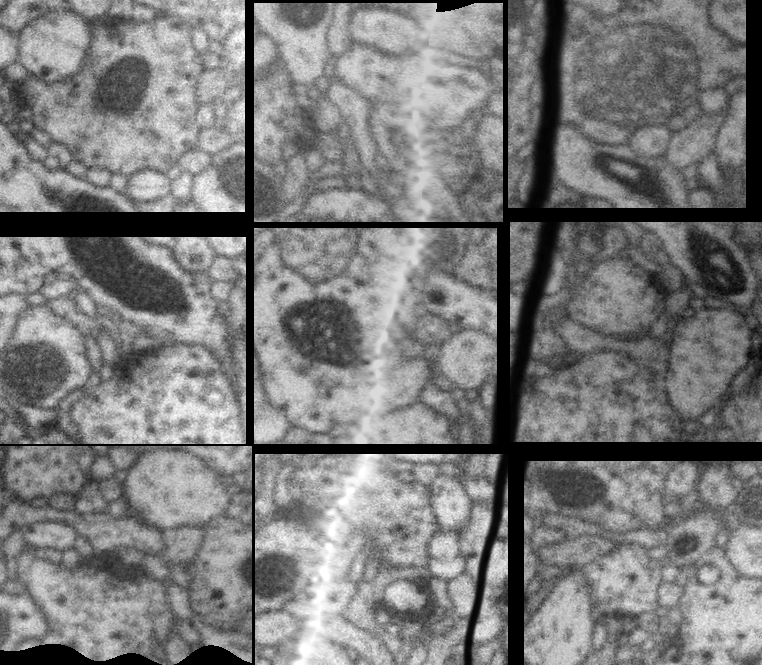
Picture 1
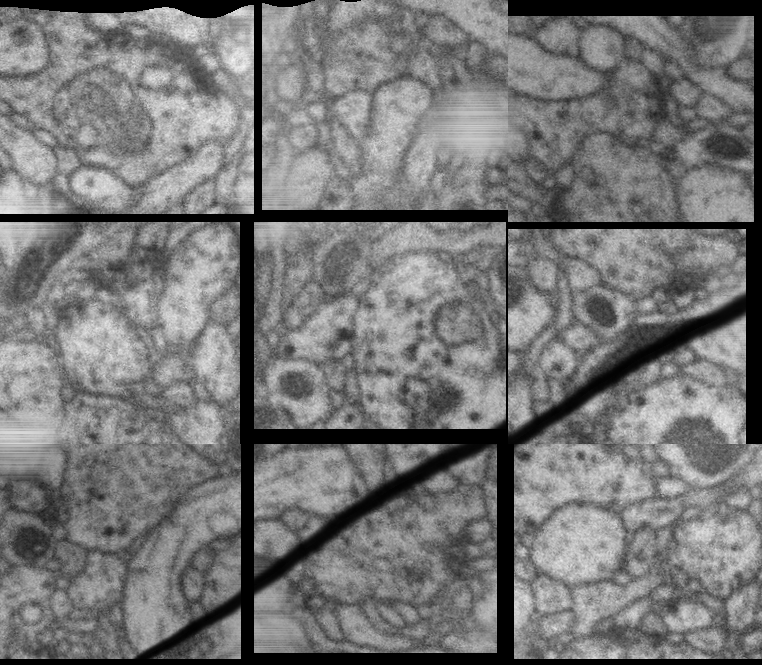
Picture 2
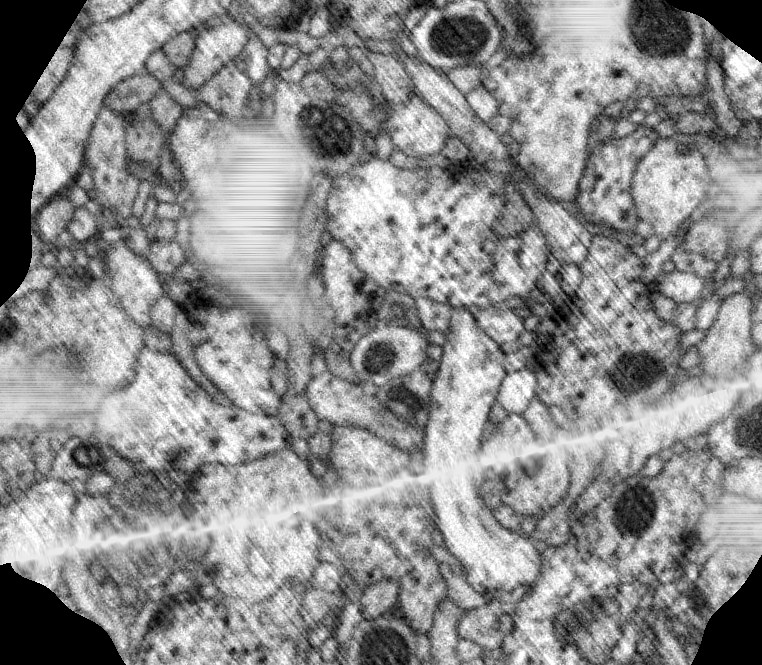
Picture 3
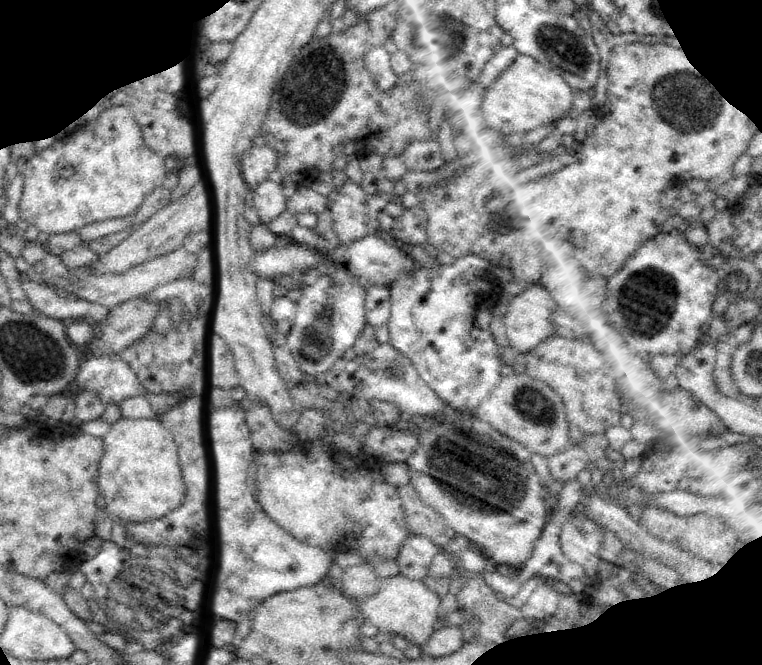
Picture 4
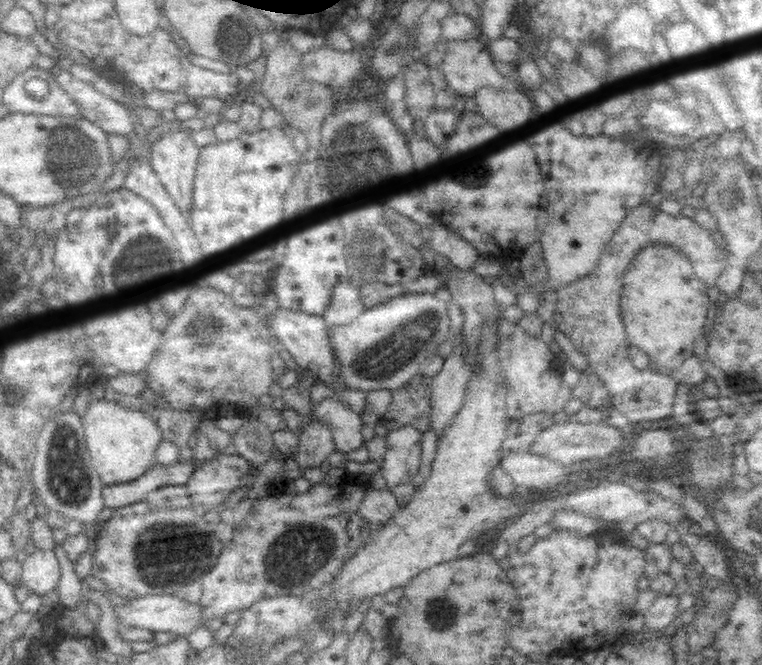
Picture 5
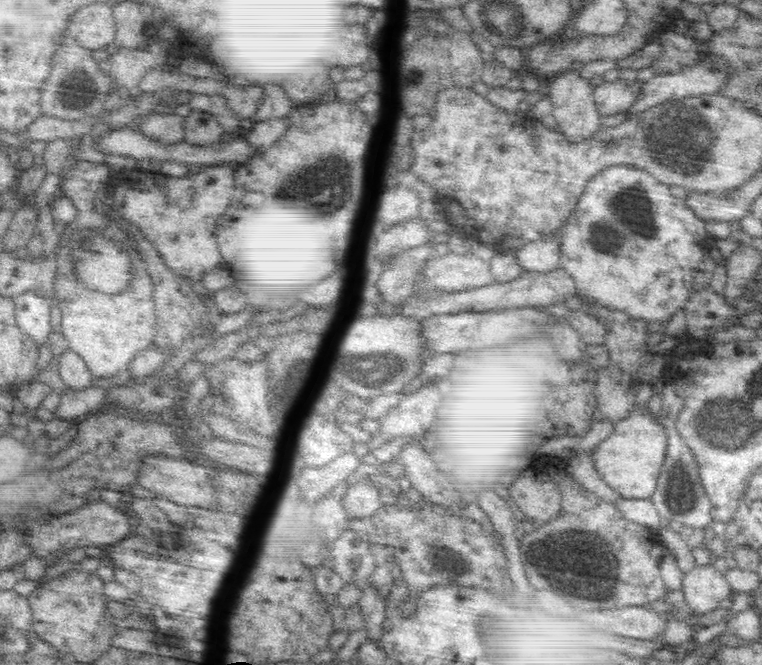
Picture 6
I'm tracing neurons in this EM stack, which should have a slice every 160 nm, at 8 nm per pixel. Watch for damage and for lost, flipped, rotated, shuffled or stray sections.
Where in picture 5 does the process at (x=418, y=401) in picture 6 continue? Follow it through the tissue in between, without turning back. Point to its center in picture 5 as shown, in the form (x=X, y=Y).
(x=346, y=425)

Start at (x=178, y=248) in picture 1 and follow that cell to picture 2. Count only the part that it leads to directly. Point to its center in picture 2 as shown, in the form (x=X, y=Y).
(x=558, y=361)

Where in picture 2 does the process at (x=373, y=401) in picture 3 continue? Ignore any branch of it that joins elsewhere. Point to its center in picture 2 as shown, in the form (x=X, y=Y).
(x=216, y=358)

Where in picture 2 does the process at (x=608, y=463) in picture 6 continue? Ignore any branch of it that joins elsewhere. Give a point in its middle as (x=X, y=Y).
(x=582, y=545)

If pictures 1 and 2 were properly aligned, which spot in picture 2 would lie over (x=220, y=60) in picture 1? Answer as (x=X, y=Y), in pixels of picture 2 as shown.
(x=550, y=178)

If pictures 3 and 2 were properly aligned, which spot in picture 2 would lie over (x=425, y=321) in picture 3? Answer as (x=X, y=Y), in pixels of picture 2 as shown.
(x=349, y=410)

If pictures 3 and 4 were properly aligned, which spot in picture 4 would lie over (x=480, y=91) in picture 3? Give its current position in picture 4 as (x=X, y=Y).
(x=599, y=277)

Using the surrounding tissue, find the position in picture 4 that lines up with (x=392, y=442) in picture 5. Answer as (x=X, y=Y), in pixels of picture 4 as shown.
(x=290, y=227)

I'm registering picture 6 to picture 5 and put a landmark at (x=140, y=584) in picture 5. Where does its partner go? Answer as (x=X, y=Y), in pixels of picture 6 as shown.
(x=608, y=595)

